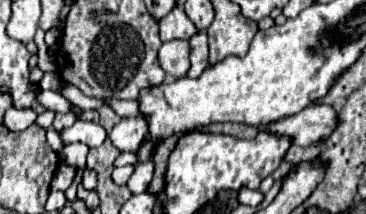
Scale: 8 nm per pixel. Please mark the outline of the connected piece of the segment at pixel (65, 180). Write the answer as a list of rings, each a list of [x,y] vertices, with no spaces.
[[[59,164],[55,170],[55,176],[51,180],[51,190],[67,190],[71,186],[71,180],[75,178],[75,168],[67,164]]]

